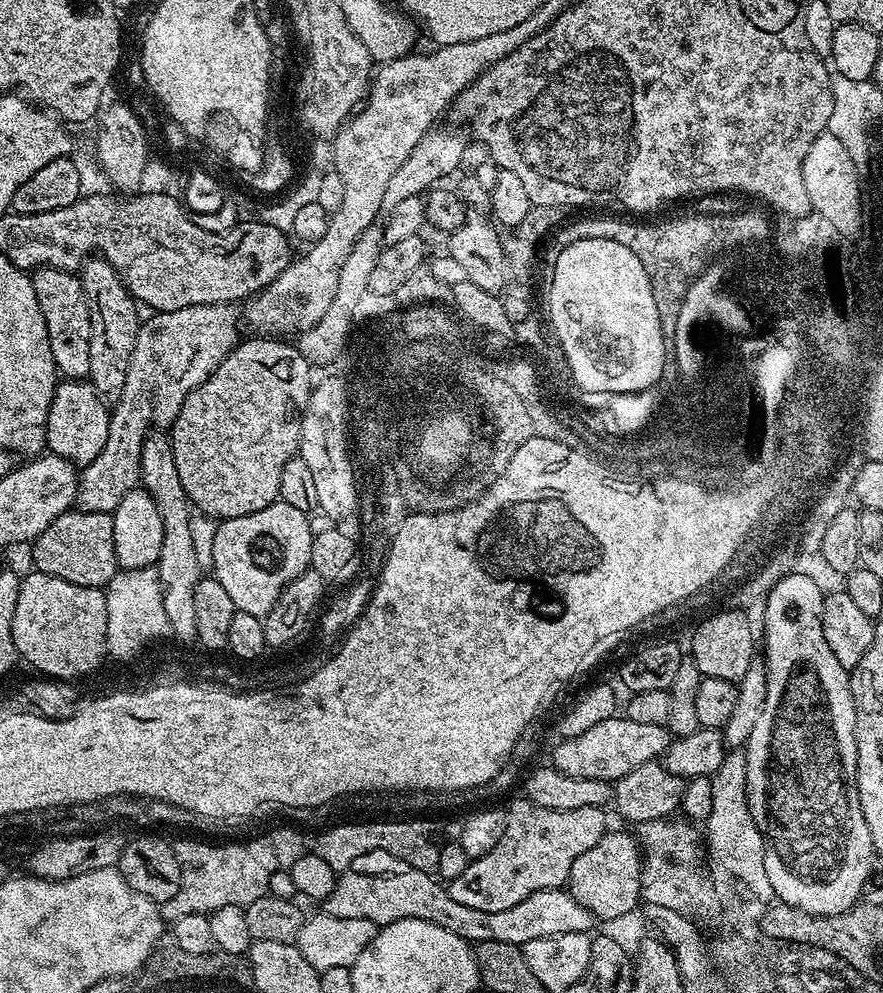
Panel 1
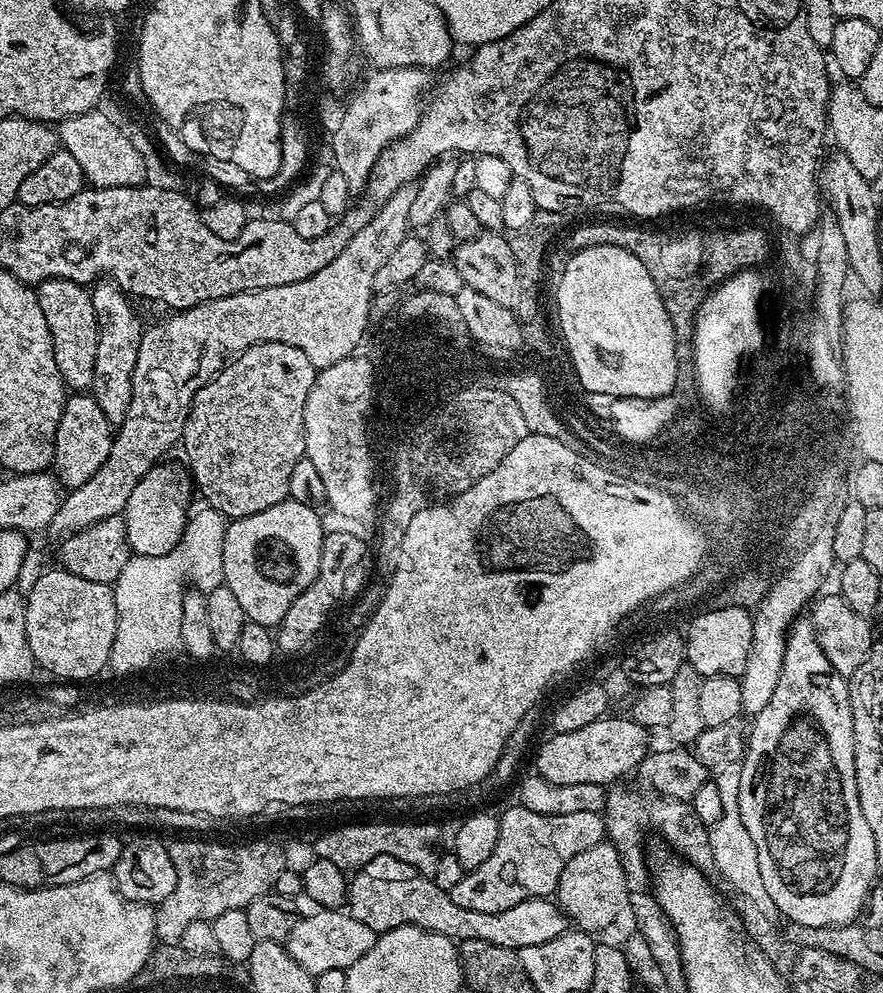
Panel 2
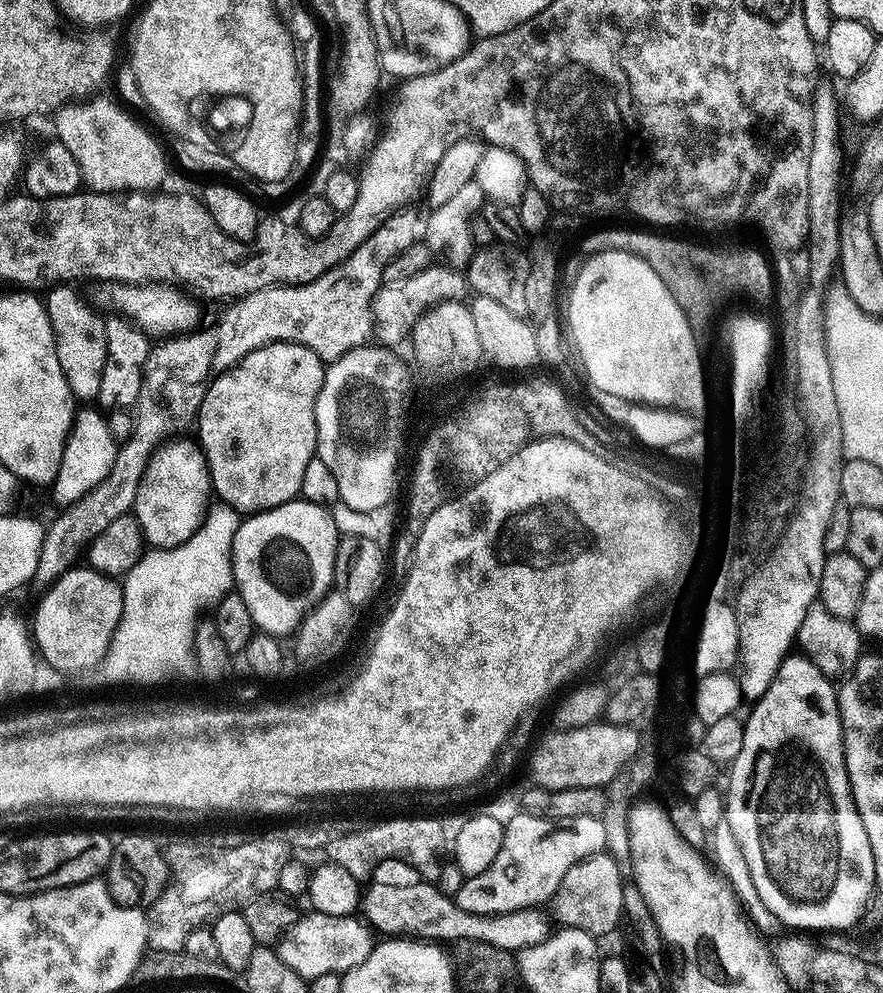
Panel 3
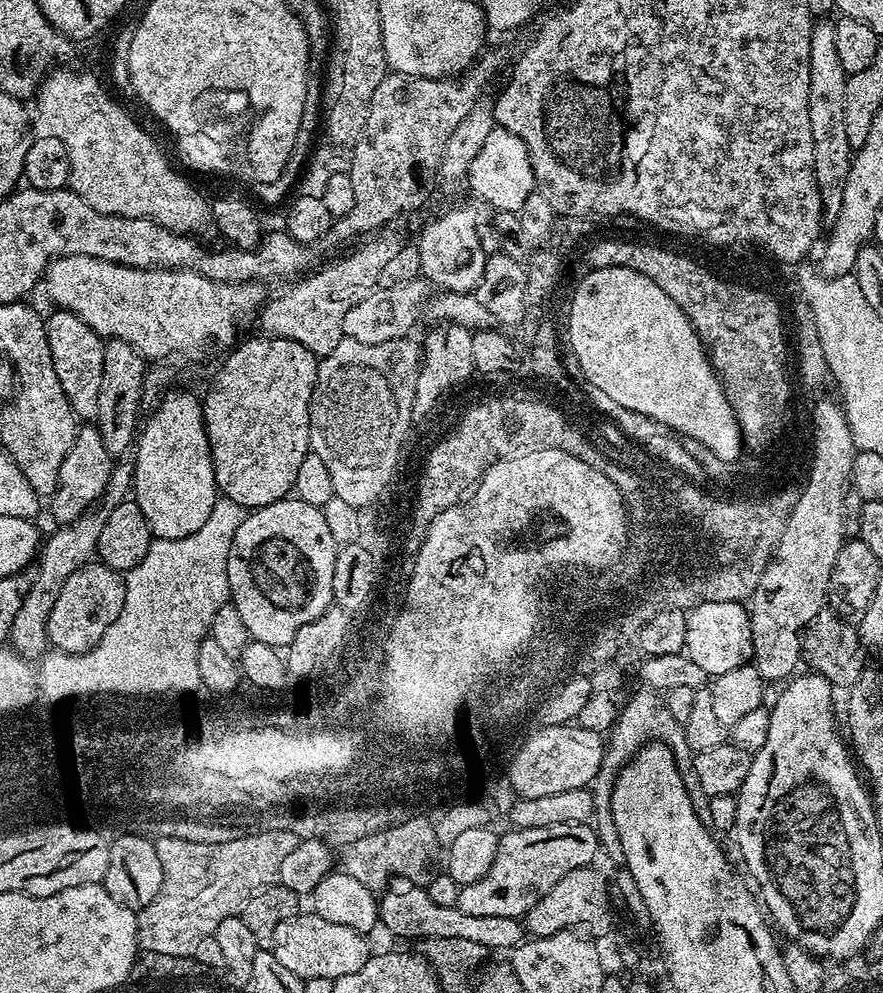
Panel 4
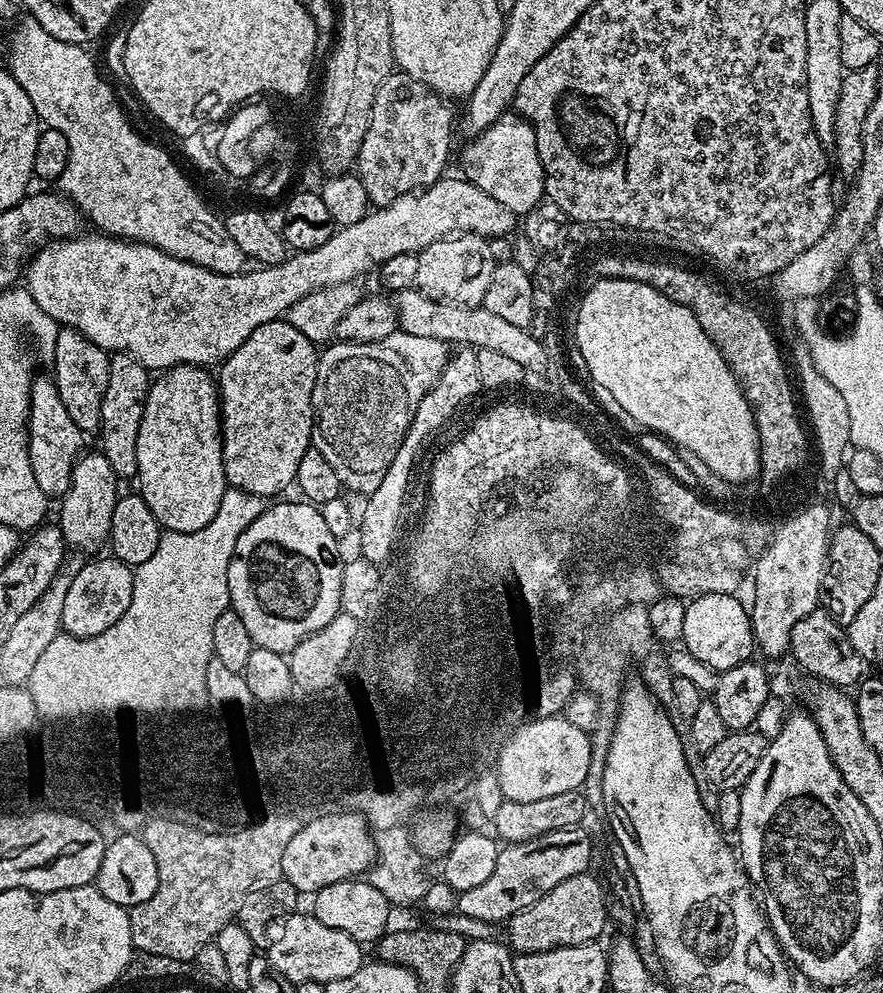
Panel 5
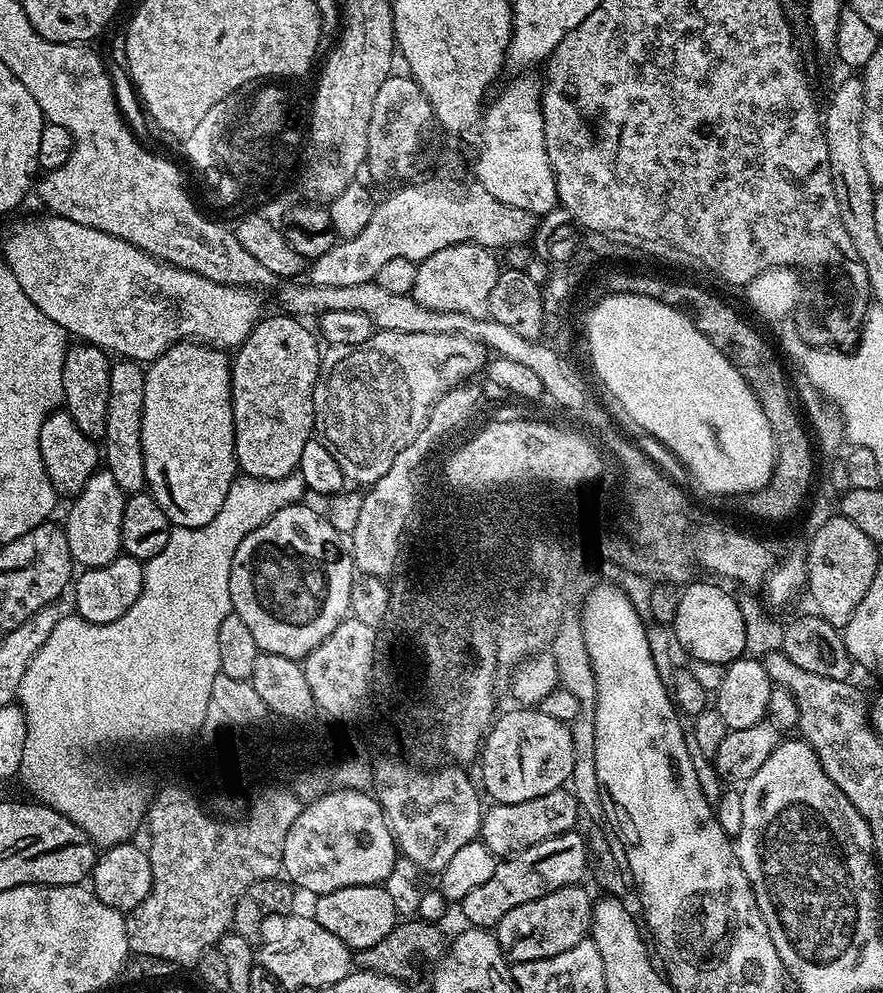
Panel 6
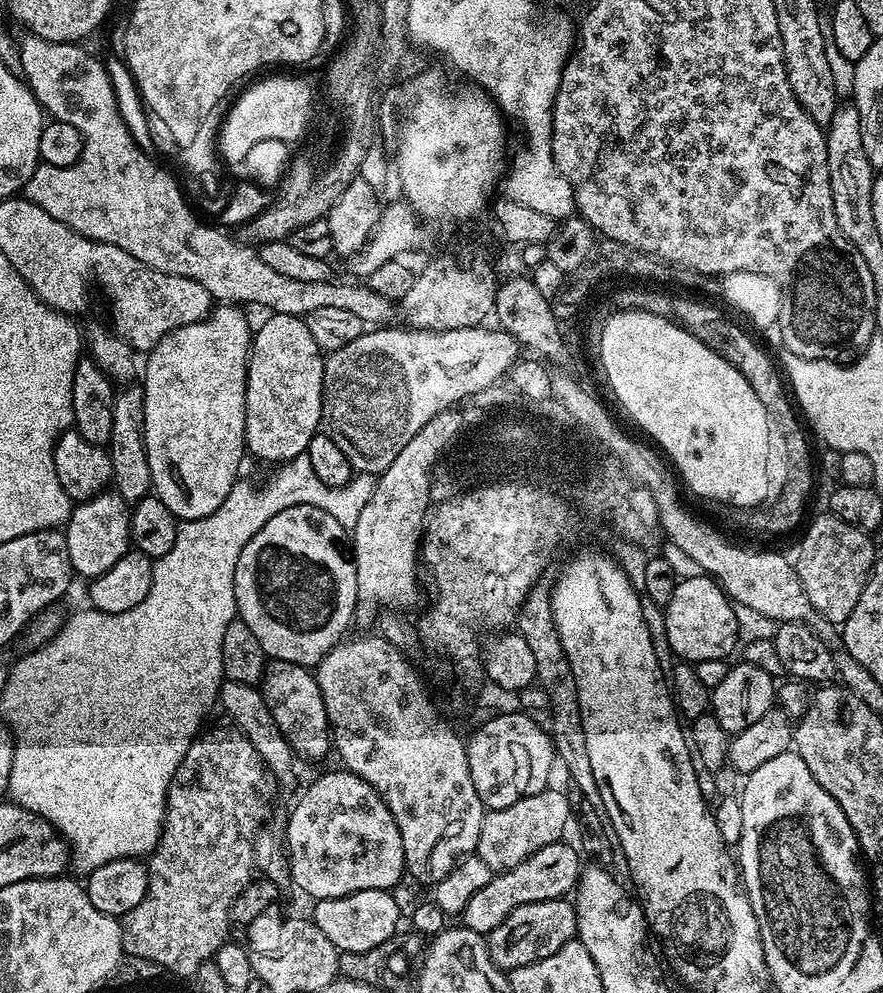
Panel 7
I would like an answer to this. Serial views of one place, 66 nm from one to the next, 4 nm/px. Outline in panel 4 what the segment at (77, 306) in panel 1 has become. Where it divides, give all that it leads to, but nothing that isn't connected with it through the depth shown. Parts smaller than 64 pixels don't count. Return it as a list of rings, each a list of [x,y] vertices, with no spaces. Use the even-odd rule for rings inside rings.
[[[63,310],[53,311],[53,316],[47,317],[48,341],[50,342],[50,358],[54,362],[54,370],[58,373],[58,382],[62,382],[62,390],[72,407],[72,413],[81,421],[95,421],[98,414],[98,393],[102,390],[102,366],[104,365],[105,337],[99,336],[82,318]]]

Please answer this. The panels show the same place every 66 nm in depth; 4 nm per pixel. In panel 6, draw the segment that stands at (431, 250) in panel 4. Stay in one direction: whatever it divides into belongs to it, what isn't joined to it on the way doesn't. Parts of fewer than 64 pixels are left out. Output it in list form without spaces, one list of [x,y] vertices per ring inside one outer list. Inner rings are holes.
[[[477,244],[446,246],[446,250],[438,250],[438,254],[430,254],[430,258],[419,261],[418,279],[410,295],[422,306],[439,312],[461,312],[484,318],[488,316],[490,290],[494,290],[494,282],[498,282],[501,271],[501,261],[493,249]]]

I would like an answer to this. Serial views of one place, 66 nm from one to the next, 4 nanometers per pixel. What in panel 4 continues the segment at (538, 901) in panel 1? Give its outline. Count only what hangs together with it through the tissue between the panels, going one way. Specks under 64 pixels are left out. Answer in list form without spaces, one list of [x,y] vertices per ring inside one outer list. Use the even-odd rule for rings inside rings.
[[[404,886],[401,892],[388,890],[379,897],[381,925],[385,924],[396,936],[404,940],[429,940],[430,938],[467,938],[469,942],[478,942],[486,950],[505,948],[511,950],[526,939],[526,929],[517,918],[477,918],[475,914],[462,914],[462,910],[450,906],[438,906],[430,898],[427,887]]]

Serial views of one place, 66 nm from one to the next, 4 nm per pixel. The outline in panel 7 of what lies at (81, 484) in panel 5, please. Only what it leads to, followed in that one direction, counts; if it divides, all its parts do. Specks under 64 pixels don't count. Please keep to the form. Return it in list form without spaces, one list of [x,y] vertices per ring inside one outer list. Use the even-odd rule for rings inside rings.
[[[115,490],[98,492],[89,500],[77,503],[66,521],[66,535],[70,562],[73,573],[77,577],[101,576],[118,558],[122,558],[130,550],[128,535],[128,517],[130,515],[129,501],[122,499]]]

